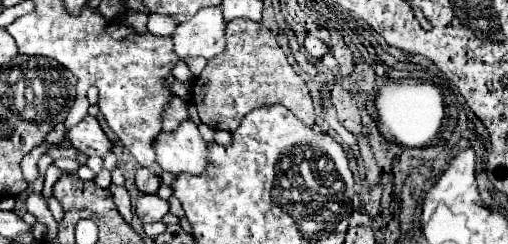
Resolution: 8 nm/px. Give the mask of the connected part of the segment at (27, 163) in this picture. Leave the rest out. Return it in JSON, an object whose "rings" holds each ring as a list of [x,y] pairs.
{"rings":[[[65,138],[65,140],[59,142],[59,144],[41,144],[41,146],[37,146],[37,150],[31,150],[29,156],[25,156],[25,158],[21,160],[21,172],[23,172],[25,182],[31,184],[31,182],[37,178],[37,162],[39,162],[41,156],[45,156],[51,148],[69,148],[69,146],[71,146],[71,142]]]}

